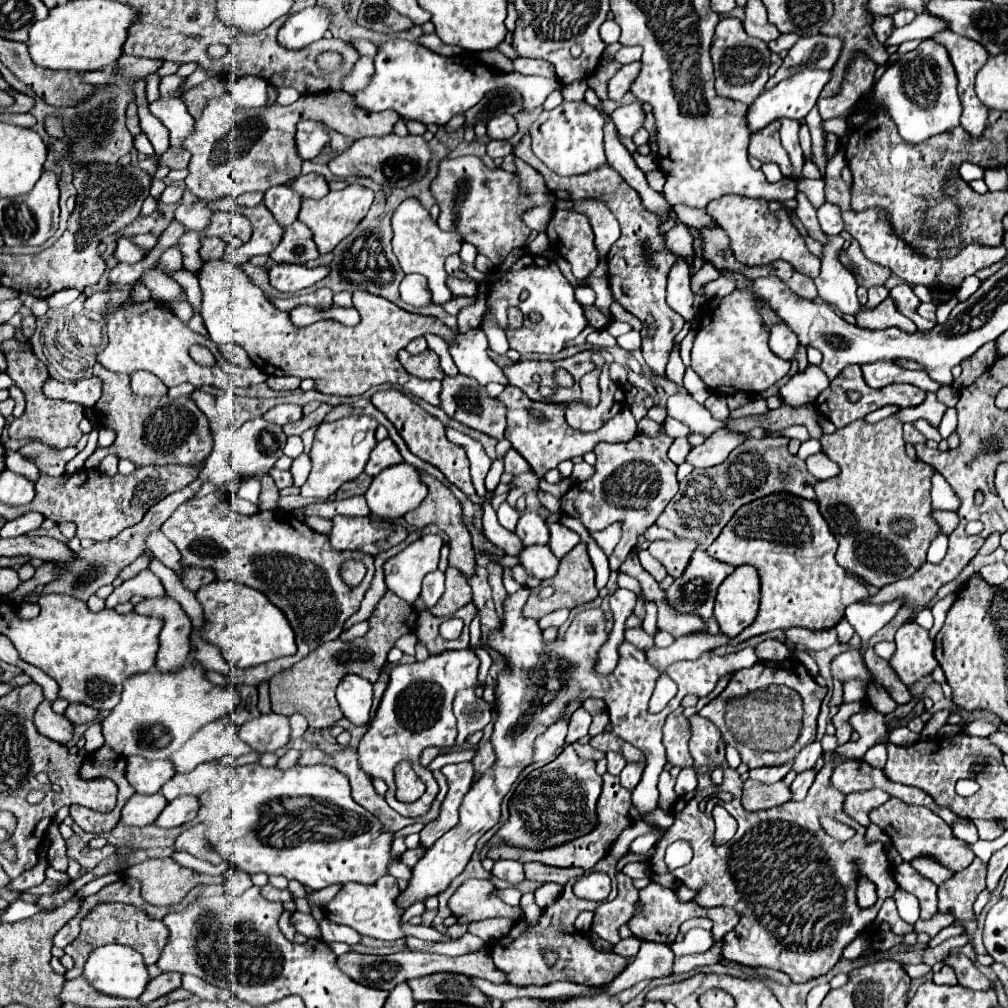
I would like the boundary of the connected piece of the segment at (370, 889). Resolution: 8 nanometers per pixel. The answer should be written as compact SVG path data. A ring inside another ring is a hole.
M380 877L374 885L362 885L362 883L348 883L340 889L340 893L328 903L326 917L334 923L348 925L356 929L360 935L384 939L384 941L396 941L402 937L414 936L427 941L454 941L448 935L442 935L440 931L419 925L417 927L409 923L400 923L402 911L394 905L394 899L398 897L400 889L396 885L394 877Z

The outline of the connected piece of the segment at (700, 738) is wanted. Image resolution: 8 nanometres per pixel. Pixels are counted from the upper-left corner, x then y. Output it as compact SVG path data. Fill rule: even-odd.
M698 713L690 717L690 725L692 739L688 747L694 759L698 787L674 803L674 825L660 829L654 855L648 861L652 873L668 873L664 863L666 847L678 839L686 839L692 845L694 859L686 867L674 869L672 875L696 891L694 903L700 907L724 905L736 909L740 915L740 923L722 939L724 959L740 965L746 965L746 961L762 961L758 965L784 969L794 983L826 975L842 957L844 947L876 919L884 899L892 897L899 887L892 873L893 864L884 855L884 845L868 843L866 827L846 817L842 811L844 795L828 785L830 765L820 769L804 801L790 801L766 811L746 811L740 803L742 781L736 769L730 769L724 759L726 745L718 727ZM714 769L724 771L722 785L712 783ZM720 789L734 795L734 801L726 803L726 809L738 821L738 831L728 843L714 845L714 819L710 813L700 813L698 803ZM822 815L854 827L856 837L844 843L836 841L820 825ZM856 871L878 887L878 901L864 911L856 903Z

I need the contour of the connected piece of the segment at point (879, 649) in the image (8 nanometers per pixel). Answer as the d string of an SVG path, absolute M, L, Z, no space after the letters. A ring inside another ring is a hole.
M880 642L873 647L875 653L885 660L890 660L896 650L895 642Z

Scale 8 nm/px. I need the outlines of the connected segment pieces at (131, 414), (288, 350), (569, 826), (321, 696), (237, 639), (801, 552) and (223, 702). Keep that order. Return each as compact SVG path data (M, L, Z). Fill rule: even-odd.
M96 363L94 375L100 377L104 383L102 397L92 407L94 417L100 421L100 425L112 429L116 433L116 439L110 447L98 447L86 459L86 469L98 469L100 461L108 453L116 453L118 457L126 457L136 467L146 467L146 465L194 467L210 455L212 435L208 429L208 419L194 405L194 401L190 397L170 399L168 395L162 395L162 397L140 399L140 397L130 395L126 373L112 373L106 367L102 367L100 363Z
M206 261L198 279L202 289L202 319L210 339L218 345L242 345L252 363L266 375L296 375L300 379L314 379L316 389L330 395L362 395L374 385L396 383L412 395L432 405L440 405L440 383L422 381L410 375L398 361L398 351L412 339L424 337L426 333L442 337L448 347L452 347L458 333L446 327L440 319L408 313L392 301L357 290L352 295L352 302L362 321L356 327L346 327L328 319L298 329L290 323L288 313L276 309L262 289L256 287L250 277L230 261Z
M566 745L554 761L530 771L518 783L508 805L510 817L494 837L510 847L540 851L590 833L598 823L596 801L600 797L600 781L602 777L596 773L596 763L580 759L576 751Z
M388 591L382 597L382 601L376 605L376 609L370 617L370 631L364 637L354 639L350 643L344 643L339 638L328 641L322 647L314 649L304 659L300 659L298 663L294 663L294 667L280 671L278 675L274 675L274 679L270 679L272 711L280 713L280 715L300 713L308 719L308 725L314 729L334 725L336 721L343 718L336 700L336 688L342 681L342 677L348 673L356 673L374 683L378 679L380 669L386 663L388 651L394 647L394 641L398 637L402 637L404 633L414 631L416 617L418 615L416 615L414 607L410 607L408 603L402 603L402 599L398 599L394 593Z
M214 581L200 587L200 591L196 591L196 599L204 609L206 621L198 631L192 631L192 635L216 645L232 667L246 669L296 653L296 637L286 615L272 605L262 591L234 581ZM212 615L218 615L218 619L208 619Z
M788 491L770 493L762 499L742 505L728 525L722 529L718 539L706 549L716 561L732 567L752 565L760 575L760 611L750 627L738 637L730 639L720 635L694 633L676 639L670 647L652 647L646 657L652 667L664 671L678 659L698 659L698 655L712 651L720 645L736 645L748 637L762 635L774 629L806 627L810 631L830 629L842 617L850 603L858 603L868 597L868 589L862 581L848 575L834 559L838 541L828 529L828 523L820 515L818 503L790 495Z
M198 661L186 663L178 673L148 671L134 675L124 683L120 703L102 719L104 743L124 757L142 755L146 759L168 759L198 729L232 713L236 705L238 693L208 683L204 667Z

